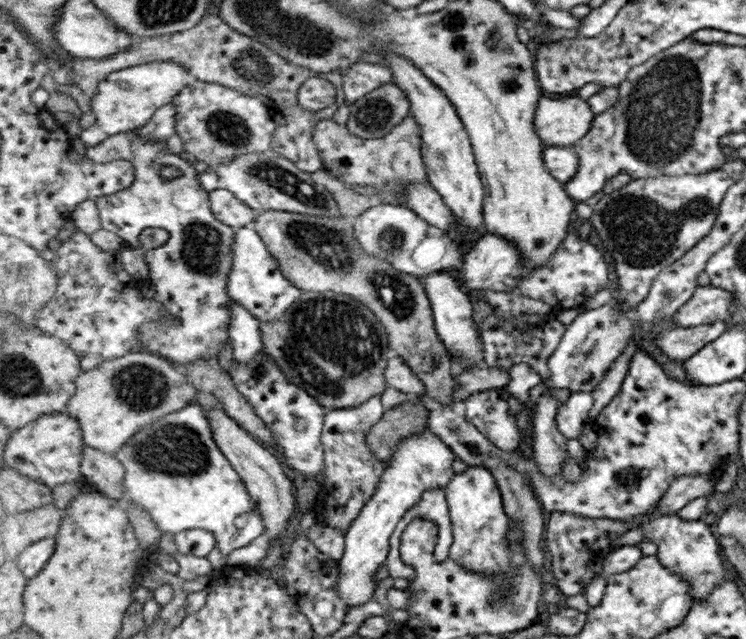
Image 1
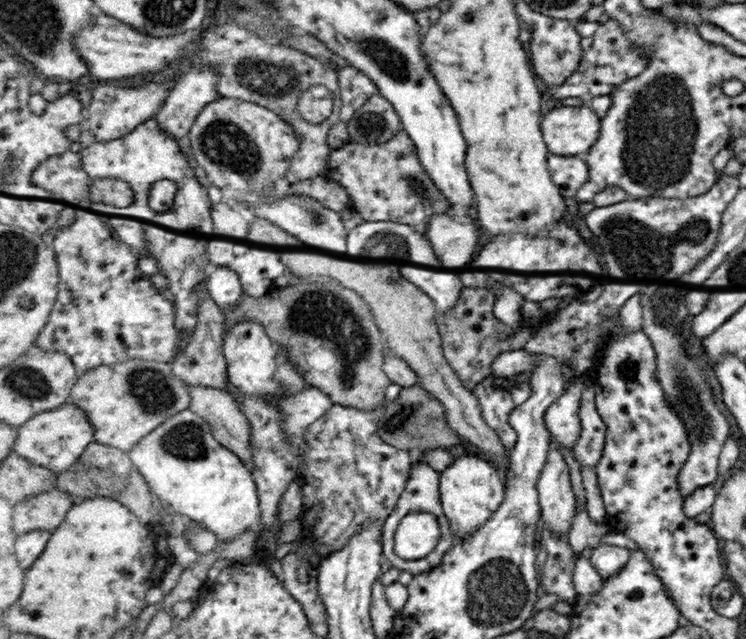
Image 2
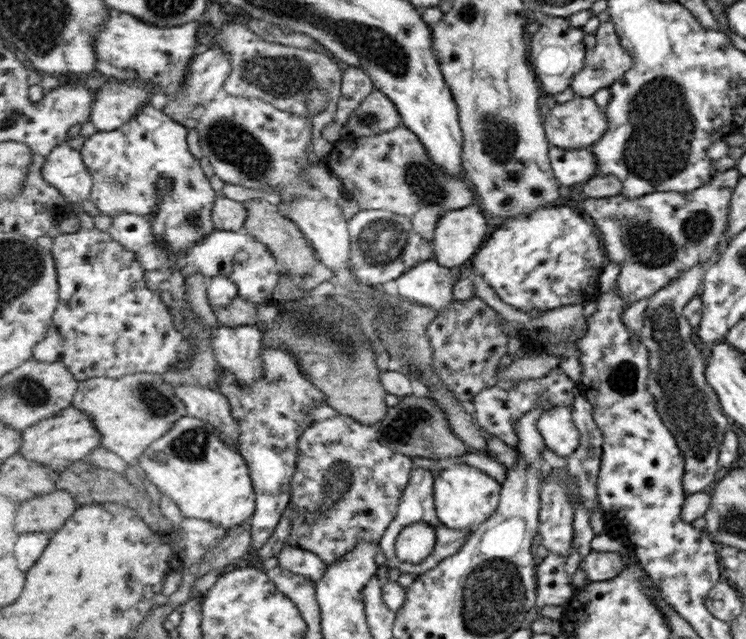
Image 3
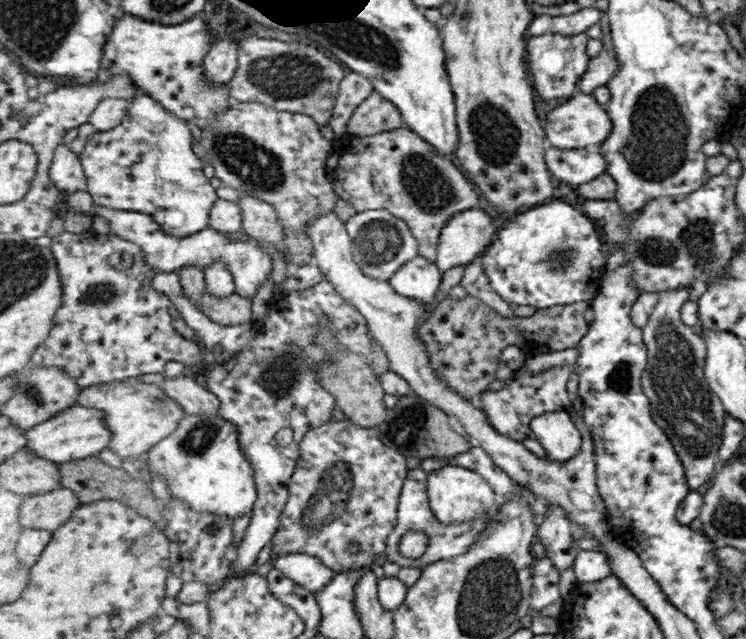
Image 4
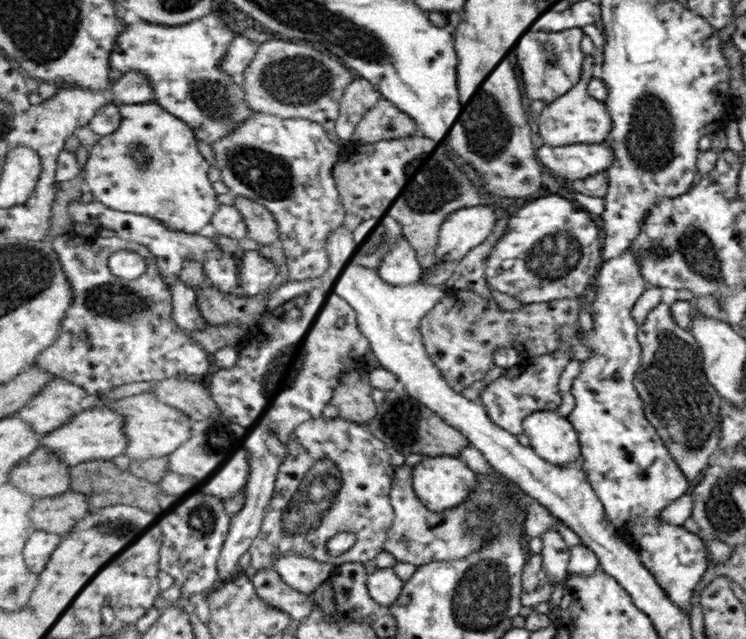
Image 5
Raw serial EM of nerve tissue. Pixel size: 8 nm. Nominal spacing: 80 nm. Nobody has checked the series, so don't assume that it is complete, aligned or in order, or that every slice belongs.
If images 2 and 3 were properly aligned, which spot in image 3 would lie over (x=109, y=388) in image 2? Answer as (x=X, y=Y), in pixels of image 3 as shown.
(x=108, y=394)

